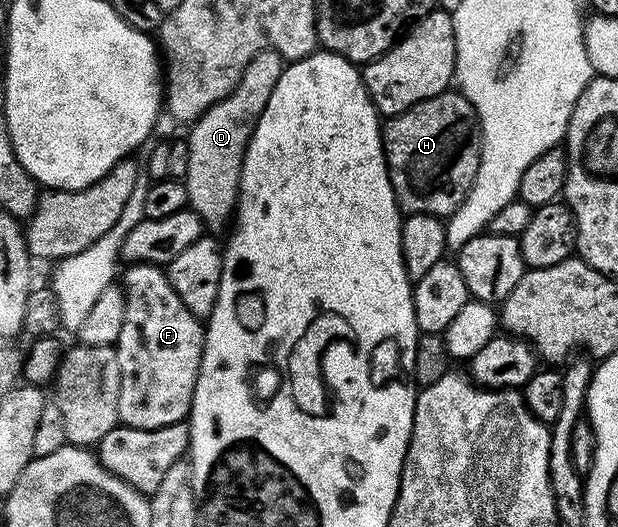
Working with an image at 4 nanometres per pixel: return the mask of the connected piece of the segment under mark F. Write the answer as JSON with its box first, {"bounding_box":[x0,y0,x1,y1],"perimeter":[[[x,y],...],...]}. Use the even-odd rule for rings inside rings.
{"bounding_box":[115,264,205,430],"perimeter":[[[128,264],[122,272],[122,287],[126,294],[126,322],[122,322],[122,330],[118,334],[115,342],[116,357],[118,358],[118,378],[120,385],[118,386],[118,414],[120,415],[120,424],[125,428],[141,428],[142,430],[154,430],[162,426],[170,426],[171,424],[181,423],[192,410],[192,399],[194,398],[194,386],[198,382],[198,370],[202,362],[202,354],[204,353],[204,329],[205,325],[197,316],[192,316],[190,310],[186,306],[186,302],[182,302],[182,298],[178,298],[178,294],[172,286],[168,273],[161,265],[158,264]]]}

